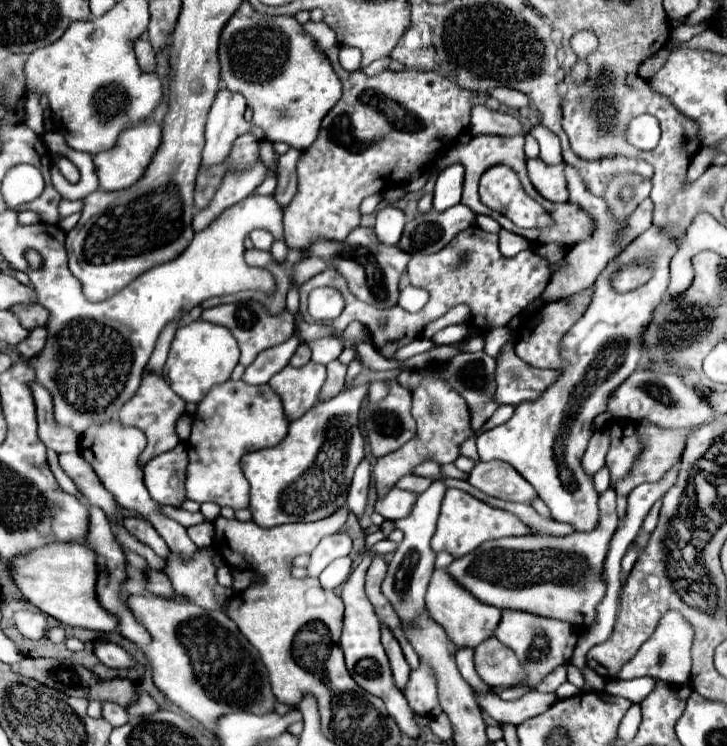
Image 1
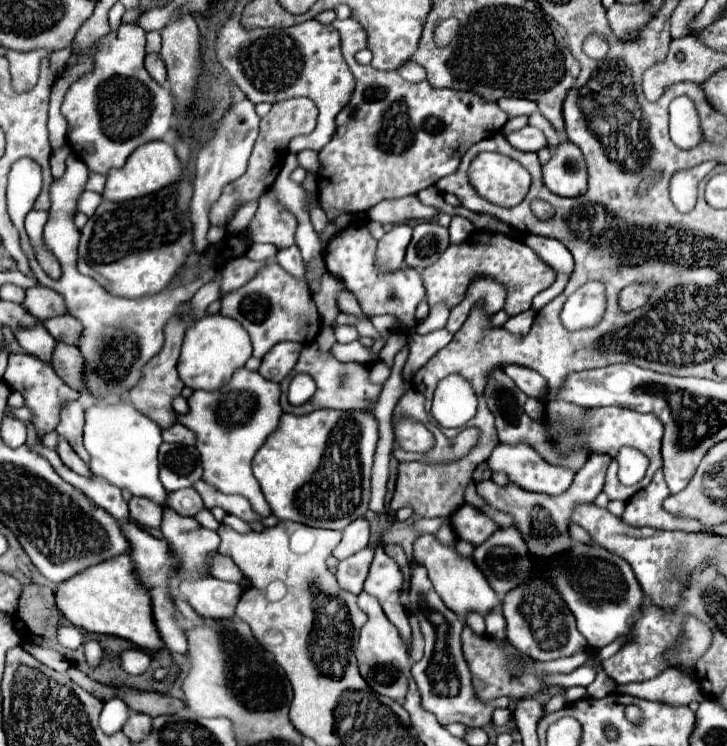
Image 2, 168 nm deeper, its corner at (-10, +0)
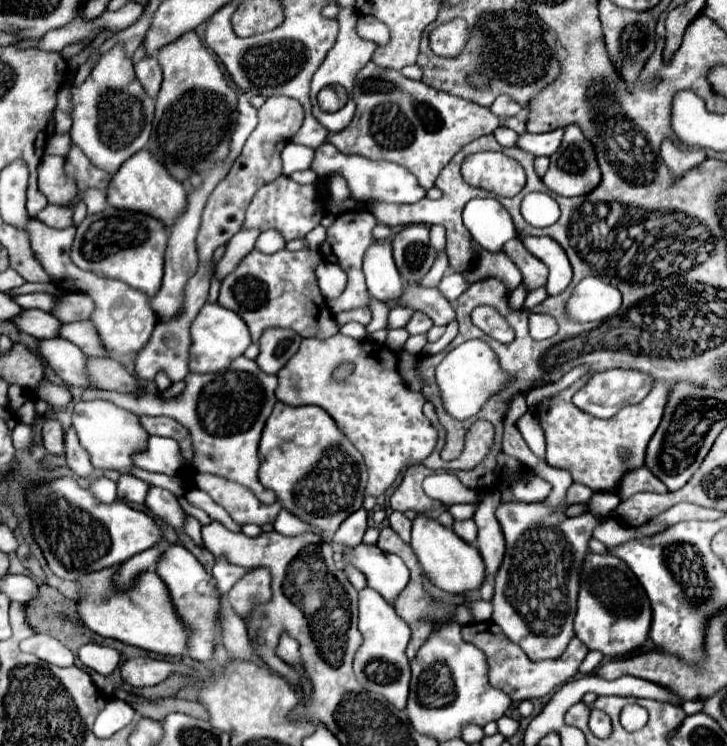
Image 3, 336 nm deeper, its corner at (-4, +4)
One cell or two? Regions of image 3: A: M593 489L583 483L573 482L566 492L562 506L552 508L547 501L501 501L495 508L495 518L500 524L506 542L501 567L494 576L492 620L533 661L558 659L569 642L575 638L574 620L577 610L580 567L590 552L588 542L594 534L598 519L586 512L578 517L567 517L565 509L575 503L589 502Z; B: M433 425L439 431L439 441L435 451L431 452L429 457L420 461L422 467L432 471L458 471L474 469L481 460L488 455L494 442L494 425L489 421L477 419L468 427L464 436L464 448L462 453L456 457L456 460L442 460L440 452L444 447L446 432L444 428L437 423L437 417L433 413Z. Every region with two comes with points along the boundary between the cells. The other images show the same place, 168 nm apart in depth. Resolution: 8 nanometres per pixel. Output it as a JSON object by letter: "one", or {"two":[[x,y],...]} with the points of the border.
{"A":"one","B":"one"}

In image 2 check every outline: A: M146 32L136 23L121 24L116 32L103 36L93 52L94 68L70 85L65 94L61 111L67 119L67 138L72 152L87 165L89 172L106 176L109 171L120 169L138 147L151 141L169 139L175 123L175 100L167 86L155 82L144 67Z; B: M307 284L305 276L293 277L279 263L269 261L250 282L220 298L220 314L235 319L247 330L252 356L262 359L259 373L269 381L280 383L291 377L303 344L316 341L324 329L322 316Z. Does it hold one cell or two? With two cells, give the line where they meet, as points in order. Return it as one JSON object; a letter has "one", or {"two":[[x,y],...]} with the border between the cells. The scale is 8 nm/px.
{"A":"one","B":{"two":[[302,344],[296,341],[283,340],[276,343],[262,358]]}}

